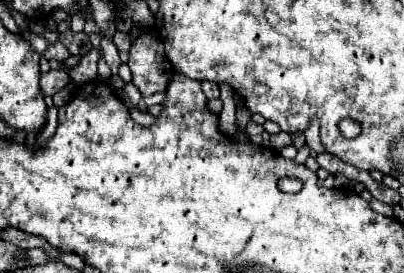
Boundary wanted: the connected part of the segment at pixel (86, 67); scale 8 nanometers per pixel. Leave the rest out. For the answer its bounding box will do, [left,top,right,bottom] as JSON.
[69,48,101,84]

